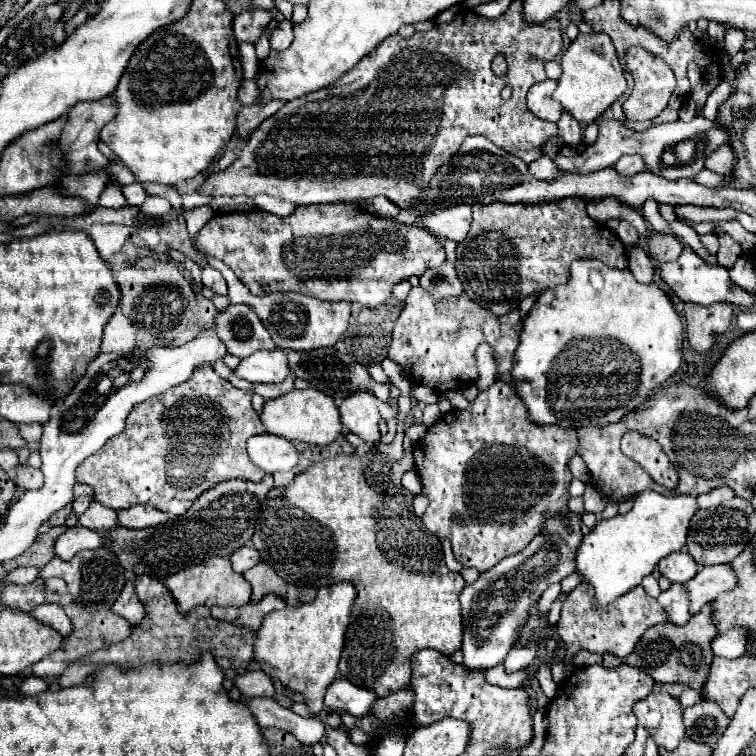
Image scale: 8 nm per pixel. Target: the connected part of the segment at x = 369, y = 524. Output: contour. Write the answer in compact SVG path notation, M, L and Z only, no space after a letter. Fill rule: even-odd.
M376 447L364 457L358 453L342 453L316 461L304 473L298 473L290 485L268 493L252 537L262 561L270 563L278 575L290 583L322 587L338 581L352 581L356 585L358 601L354 601L352 607L340 673L354 685L372 689L380 697L410 685L412 653L436 649L444 655L452 655L460 651L462 641L458 595L466 581L460 573L446 567L438 537L428 533L422 519L414 513L414 495L402 487L402 475L412 467L412 453L404 453L402 459L396 461Z

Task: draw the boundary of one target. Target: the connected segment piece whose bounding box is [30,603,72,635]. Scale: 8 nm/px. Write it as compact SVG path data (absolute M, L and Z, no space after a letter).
M56 603L38 605L36 609L30 611L30 615L32 615L36 621L54 627L54 629L56 629L58 633L62 633L62 635L70 635L70 631L72 631L72 623L70 623L68 615L64 613L62 605L56 605Z

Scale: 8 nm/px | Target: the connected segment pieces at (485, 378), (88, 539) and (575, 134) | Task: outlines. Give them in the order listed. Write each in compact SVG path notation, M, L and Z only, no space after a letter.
M480 345L476 351L476 359L478 359L478 369L480 369L480 377L476 381L476 387L478 387L478 391L482 391L482 389L488 389L496 381L496 367L494 367L492 349L488 345Z
M70 527L66 533L62 533L56 541L56 555L64 561L70 561L78 551L84 549L100 549L108 543L106 535L96 531L96 529L88 529L88 527Z
M566 111L562 113L562 117L558 121L558 135L572 149L578 149L582 145L582 129L580 129L580 123L570 113L566 113Z

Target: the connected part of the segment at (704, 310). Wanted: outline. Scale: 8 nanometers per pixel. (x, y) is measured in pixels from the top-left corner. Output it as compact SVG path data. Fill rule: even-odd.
M686 303L684 309L686 317L686 335L696 353L708 353L716 337L722 335L734 317L732 305L716 303L716 305L696 305Z

